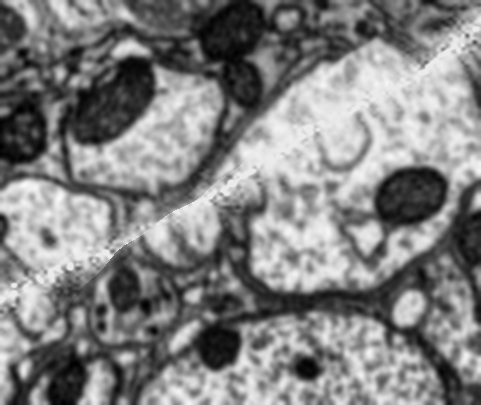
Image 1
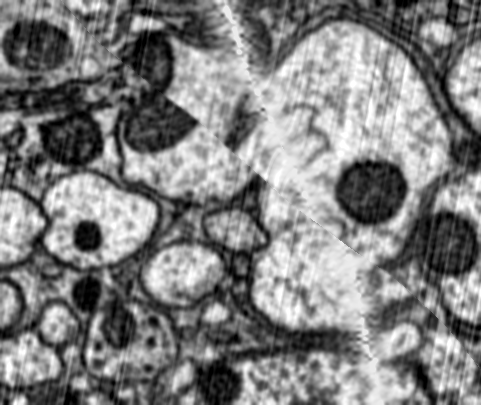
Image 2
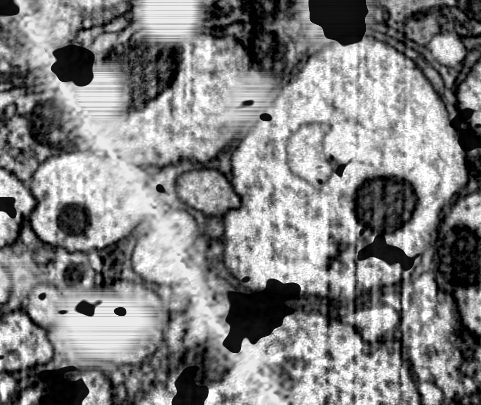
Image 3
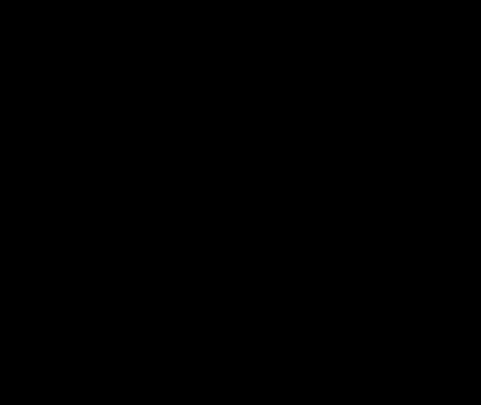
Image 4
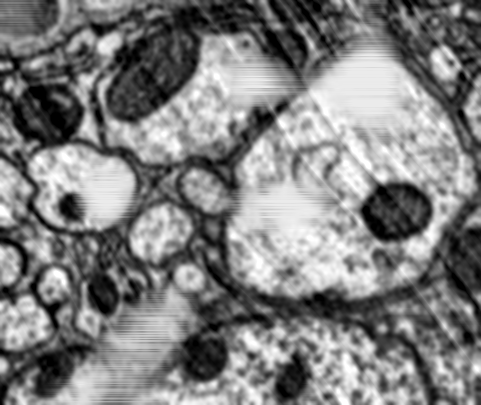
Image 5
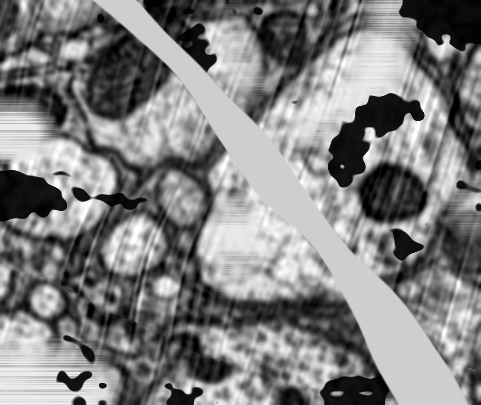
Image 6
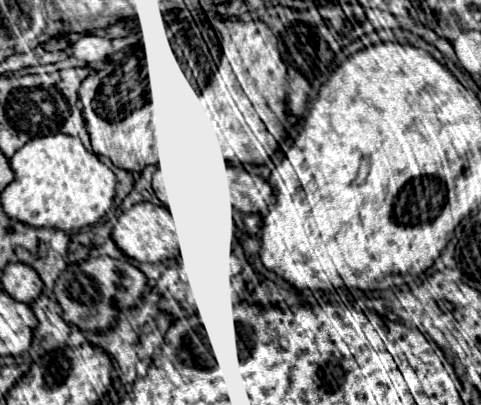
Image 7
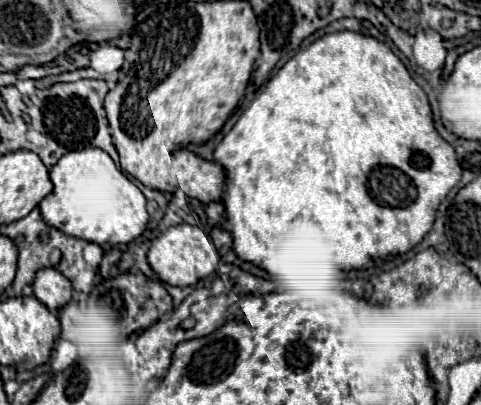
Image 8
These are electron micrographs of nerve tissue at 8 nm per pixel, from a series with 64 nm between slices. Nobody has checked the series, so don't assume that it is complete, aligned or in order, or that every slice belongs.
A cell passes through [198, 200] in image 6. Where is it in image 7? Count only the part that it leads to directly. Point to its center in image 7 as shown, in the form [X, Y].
[244, 192]

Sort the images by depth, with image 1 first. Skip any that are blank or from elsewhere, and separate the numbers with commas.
1, 2, 3, 5, 6, 7, 8

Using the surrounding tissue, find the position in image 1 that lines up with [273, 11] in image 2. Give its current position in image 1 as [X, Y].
[266, 51]

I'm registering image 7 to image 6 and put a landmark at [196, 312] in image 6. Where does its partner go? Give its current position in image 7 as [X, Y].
[253, 299]

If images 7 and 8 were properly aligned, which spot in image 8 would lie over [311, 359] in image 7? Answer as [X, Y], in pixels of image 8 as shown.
[275, 343]

